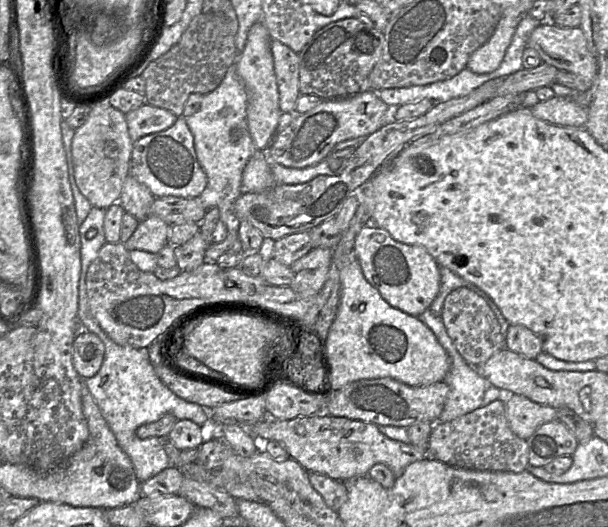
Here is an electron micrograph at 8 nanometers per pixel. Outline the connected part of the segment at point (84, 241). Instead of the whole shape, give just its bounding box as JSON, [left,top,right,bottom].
[79,207,107,280]

